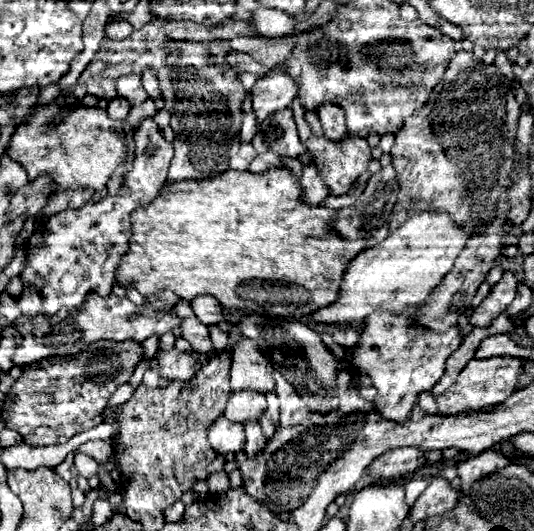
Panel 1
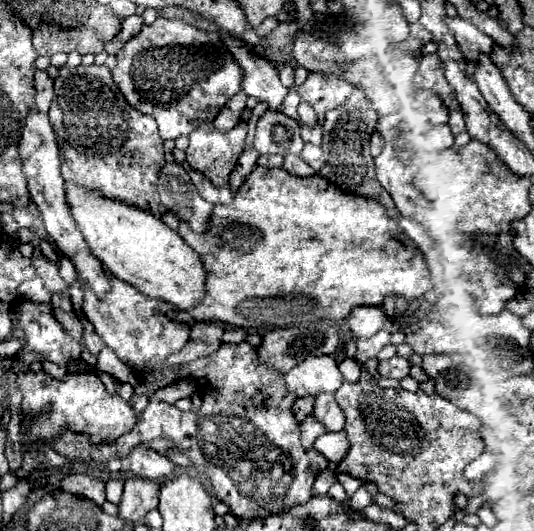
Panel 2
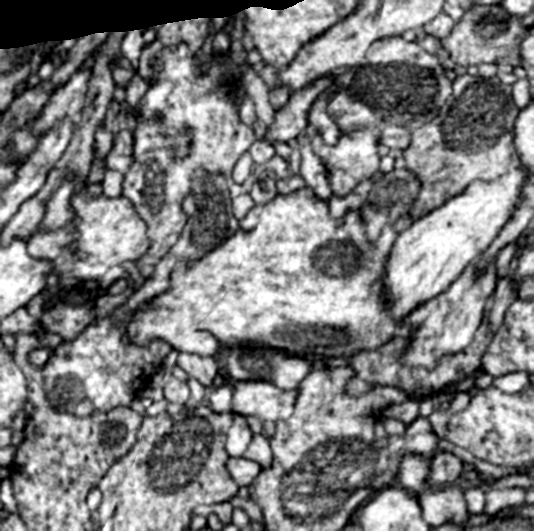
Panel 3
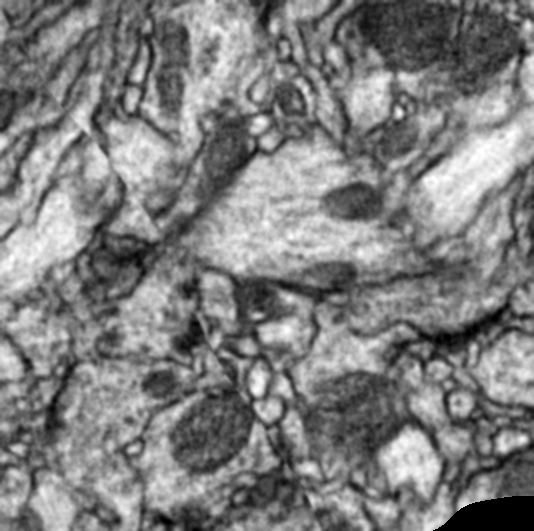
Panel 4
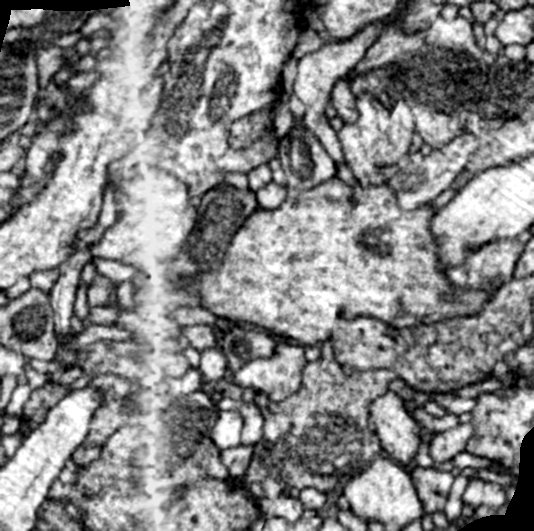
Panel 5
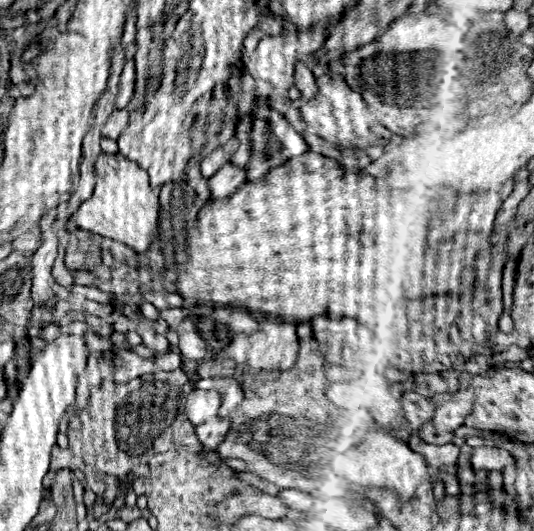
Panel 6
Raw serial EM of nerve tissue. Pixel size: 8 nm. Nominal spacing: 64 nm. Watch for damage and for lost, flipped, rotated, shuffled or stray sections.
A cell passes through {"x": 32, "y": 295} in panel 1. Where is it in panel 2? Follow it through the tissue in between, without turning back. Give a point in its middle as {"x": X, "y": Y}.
{"x": 525, "y": 302}

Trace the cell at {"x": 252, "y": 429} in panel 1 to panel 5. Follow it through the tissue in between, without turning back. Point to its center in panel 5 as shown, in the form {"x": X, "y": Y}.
{"x": 253, "y": 423}

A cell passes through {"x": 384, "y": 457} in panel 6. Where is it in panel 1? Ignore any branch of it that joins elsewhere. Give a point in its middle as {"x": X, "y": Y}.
{"x": 377, "y": 510}

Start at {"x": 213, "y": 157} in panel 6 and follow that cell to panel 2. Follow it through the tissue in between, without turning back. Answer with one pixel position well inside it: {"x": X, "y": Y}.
{"x": 312, "y": 155}

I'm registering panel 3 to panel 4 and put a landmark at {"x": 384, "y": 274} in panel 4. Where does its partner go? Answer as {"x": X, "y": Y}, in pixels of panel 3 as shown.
{"x": 374, "y": 338}

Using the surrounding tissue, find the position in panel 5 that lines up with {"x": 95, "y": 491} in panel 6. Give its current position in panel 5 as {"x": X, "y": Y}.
{"x": 98, "y": 527}

